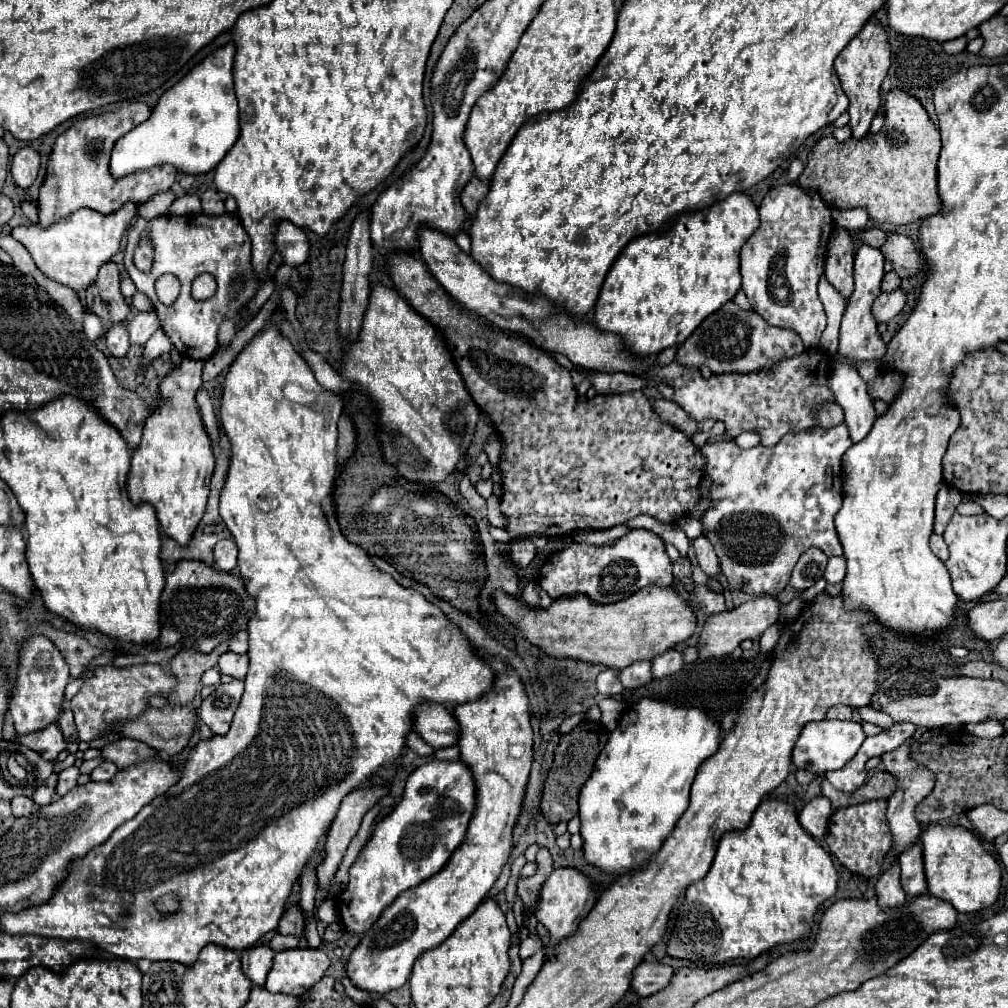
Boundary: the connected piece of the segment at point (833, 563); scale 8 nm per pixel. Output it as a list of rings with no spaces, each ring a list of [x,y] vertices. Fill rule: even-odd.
[[[831,557],[829,563],[827,563],[827,569],[825,569],[825,575],[823,579],[829,583],[829,585],[837,585],[841,579],[845,577],[845,557]]]

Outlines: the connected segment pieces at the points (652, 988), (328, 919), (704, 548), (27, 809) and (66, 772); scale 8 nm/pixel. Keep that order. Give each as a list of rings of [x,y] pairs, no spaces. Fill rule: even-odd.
[[[645,961],[635,967],[631,987],[633,993],[641,997],[649,997],[655,995],[659,989],[667,987],[667,981],[671,981],[671,977],[673,977],[673,969],[669,965],[663,965],[659,961],[651,961],[651,963]]]
[[[323,899],[321,903],[319,903],[319,921],[323,921],[323,923],[333,923],[333,921],[339,921],[339,911],[337,911],[337,907],[335,907],[335,901],[333,899]]]
[[[697,537],[697,539],[693,539],[693,549],[695,549],[695,553],[697,553],[697,561],[699,561],[701,569],[703,569],[709,577],[717,579],[719,559],[717,559],[715,549],[713,549],[713,545],[709,543],[709,539],[707,539],[707,537]]]
[[[17,795],[11,799],[11,809],[13,809],[13,815],[15,817],[21,817],[21,815],[27,815],[33,811],[33,801],[29,797],[23,797],[23,795]]]
[[[75,765],[63,769],[63,771],[59,773],[59,781],[57,781],[55,793],[57,793],[57,795],[65,795],[65,793],[69,793],[69,791],[77,785],[77,777],[79,777],[79,769],[77,769]]]

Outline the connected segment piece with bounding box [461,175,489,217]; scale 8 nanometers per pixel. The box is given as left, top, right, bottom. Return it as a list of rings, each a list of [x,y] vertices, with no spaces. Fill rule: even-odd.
[[[475,175],[471,177],[471,181],[467,183],[467,187],[463,189],[463,193],[461,193],[461,203],[463,203],[463,207],[465,207],[465,211],[471,215],[471,217],[475,217],[475,209],[477,209],[477,205],[481,203],[481,199],[487,195],[487,191],[489,191],[489,185],[487,183],[483,183],[483,181],[479,181]]]

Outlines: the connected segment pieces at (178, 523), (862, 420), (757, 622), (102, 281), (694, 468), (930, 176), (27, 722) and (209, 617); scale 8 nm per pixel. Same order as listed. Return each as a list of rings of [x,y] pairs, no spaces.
[[[187,357],[179,369],[173,369],[163,379],[161,395],[165,401],[161,401],[159,409],[147,419],[141,445],[131,457],[131,473],[127,479],[127,491],[133,505],[153,505],[161,531],[179,545],[187,545],[193,539],[193,533],[205,513],[209,481],[215,469],[211,441],[195,407],[201,371],[203,363]]]
[[[835,359],[831,371],[831,391],[835,393],[835,399],[845,413],[851,441],[863,441],[863,437],[867,437],[867,433],[871,431],[877,413],[867,393],[865,381],[859,377],[857,369],[849,363],[841,363]]]
[[[755,597],[751,601],[745,601],[743,605],[739,605],[733,611],[711,615],[705,621],[703,631],[699,635],[699,641],[695,645],[697,653],[699,653],[699,659],[705,661],[705,659],[711,659],[711,657],[731,655],[741,645],[741,641],[761,637],[765,629],[769,629],[771,625],[775,625],[779,621],[779,609],[781,609],[781,605],[775,597]]]
[[[107,261],[99,267],[95,283],[87,287],[85,303],[91,309],[91,313],[95,313],[101,319],[105,331],[113,323],[127,319],[131,309],[119,291],[119,269],[113,261]]]
[[[397,253],[393,257],[387,259],[387,271],[393,279],[393,283],[397,285],[399,293],[407,299],[407,303],[419,313],[423,315],[433,327],[437,327],[453,355],[453,361],[455,365],[459,367],[459,373],[467,385],[467,391],[471,395],[471,399],[475,401],[475,405],[487,413],[491,417],[491,423],[493,423],[493,429],[499,433],[499,441],[503,445],[503,455],[501,455],[501,463],[499,463],[499,475],[503,479],[503,497],[499,501],[499,511],[501,515],[507,519],[505,523],[505,531],[509,531],[515,539],[525,539],[529,535],[537,535],[537,537],[563,537],[563,535],[571,535],[575,531],[607,531],[607,529],[613,529],[617,525],[623,525],[627,523],[629,519],[637,517],[637,515],[651,515],[655,517],[657,521],[665,523],[665,525],[675,525],[681,517],[685,517],[701,499],[701,493],[699,493],[699,483],[705,475],[705,457],[701,453],[701,449],[697,449],[691,441],[691,437],[687,437],[685,433],[681,433],[679,429],[675,429],[673,425],[669,423],[663,423],[659,419],[659,415],[655,413],[653,409],[653,403],[651,399],[643,393],[643,391],[629,391],[629,393],[607,393],[607,395],[595,395],[587,401],[581,401],[579,395],[577,395],[577,389],[575,385],[571,383],[571,375],[565,367],[561,367],[551,355],[547,355],[545,351],[533,347],[531,343],[527,343],[525,339],[521,337],[511,337],[507,335],[505,331],[501,329],[495,329],[493,325],[487,325],[487,323],[481,323],[477,317],[473,317],[465,307],[457,305],[455,299],[451,299],[445,289],[427,273],[423,261],[415,255],[407,255],[407,253]]]
[[[891,89],[885,101],[885,125],[877,135],[839,143],[833,135],[823,137],[809,153],[799,185],[817,191],[829,207],[865,207],[881,225],[907,225],[941,211],[937,193],[937,157],[941,149],[939,129],[931,123],[923,105],[901,89]]]
[[[43,635],[27,637],[19,649],[19,667],[15,689],[9,701],[9,711],[15,723],[17,733],[39,731],[49,723],[55,723],[63,707],[63,691],[69,683],[69,665],[63,659],[61,651]]]
[[[179,561],[173,573],[167,573],[165,577],[159,647],[183,643],[185,647],[211,653],[219,643],[231,639],[239,629],[245,629],[253,611],[253,599],[247,595],[241,577],[221,573],[201,561]]]

